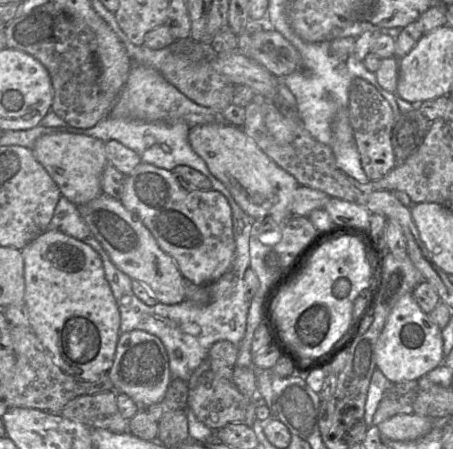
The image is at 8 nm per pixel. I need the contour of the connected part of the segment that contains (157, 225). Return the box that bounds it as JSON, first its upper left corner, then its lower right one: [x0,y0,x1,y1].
[120,162,236,285]

